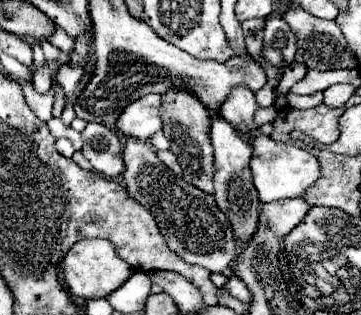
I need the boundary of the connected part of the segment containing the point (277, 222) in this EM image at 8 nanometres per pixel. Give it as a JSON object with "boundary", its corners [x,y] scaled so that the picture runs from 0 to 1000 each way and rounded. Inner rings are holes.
{"boundary":[[[809,629],[809,635],[776,635],[776,641],[748,641],[726,654],[726,673],[742,692],[742,717],[770,737],[770,749],[792,749],[803,730],[814,730],[859,673],[859,648],[837,629]]]}

